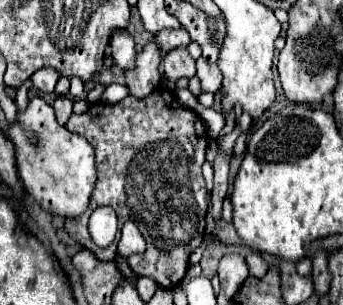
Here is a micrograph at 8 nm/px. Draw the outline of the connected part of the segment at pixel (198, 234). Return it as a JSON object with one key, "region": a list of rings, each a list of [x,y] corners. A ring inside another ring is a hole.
{"region":[[[158,89],[142,101],[122,99],[120,103],[114,103],[114,105],[98,101],[90,105],[86,113],[72,115],[64,127],[76,135],[82,135],[94,147],[94,155],[98,161],[98,181],[94,185],[94,197],[90,199],[86,213],[82,213],[78,221],[70,219],[64,223],[70,237],[84,249],[92,251],[100,261],[112,261],[116,255],[118,239],[106,249],[100,249],[92,243],[92,237],[88,233],[88,213],[94,211],[96,207],[110,205],[118,215],[118,227],[122,227],[122,223],[126,221],[134,221],[142,237],[146,239],[144,255],[128,257],[130,269],[138,277],[152,277],[164,289],[178,287],[182,277],[186,275],[190,255],[194,253],[194,249],[200,247],[204,239],[204,227],[206,227],[208,193],[202,177],[202,163],[208,147],[208,133],[202,119],[192,109],[182,107],[170,91]]]}

